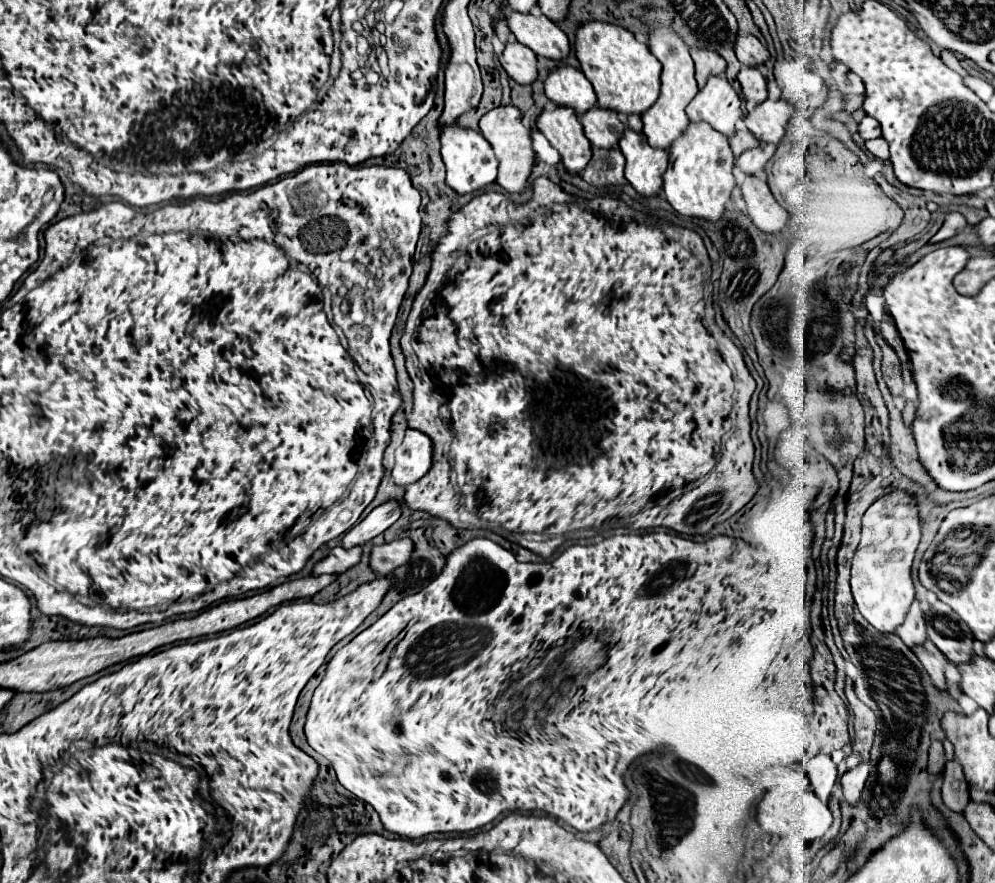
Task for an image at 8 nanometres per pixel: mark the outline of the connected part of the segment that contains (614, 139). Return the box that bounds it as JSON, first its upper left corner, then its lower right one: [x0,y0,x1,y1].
[581,107,625,149]

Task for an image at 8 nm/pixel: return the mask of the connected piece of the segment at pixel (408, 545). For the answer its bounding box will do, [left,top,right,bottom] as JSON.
[371,539,413,575]

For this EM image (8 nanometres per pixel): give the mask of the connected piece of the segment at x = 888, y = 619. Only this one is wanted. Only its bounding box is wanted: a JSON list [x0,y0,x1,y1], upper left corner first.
[851,489,921,633]

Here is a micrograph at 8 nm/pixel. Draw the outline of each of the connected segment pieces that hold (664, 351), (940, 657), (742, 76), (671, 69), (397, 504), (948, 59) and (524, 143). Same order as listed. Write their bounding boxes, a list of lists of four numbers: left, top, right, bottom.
[[401,177,759,557],[913,641,945,689],[737,67,767,103],[641,11,699,151],[343,499,401,547],[941,49,969,77],[479,105,535,193]]

